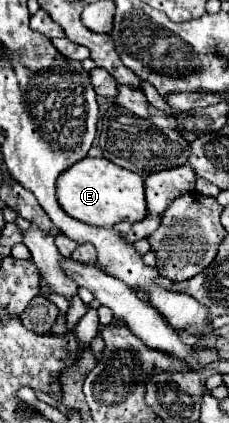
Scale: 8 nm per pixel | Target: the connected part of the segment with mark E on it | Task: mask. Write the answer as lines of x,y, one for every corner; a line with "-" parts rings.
85,156
81,162
75,162
73,168
59,174
57,200
59,200
59,206
71,218
77,218
89,226
101,226
101,228
111,228
123,220
139,222
141,218
145,218
145,212
147,212
143,178
139,174
133,174
125,168
115,166
105,158

